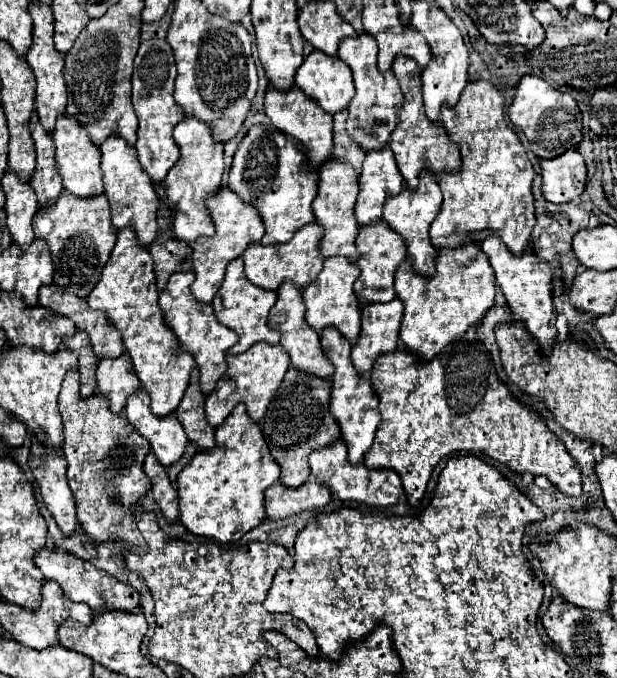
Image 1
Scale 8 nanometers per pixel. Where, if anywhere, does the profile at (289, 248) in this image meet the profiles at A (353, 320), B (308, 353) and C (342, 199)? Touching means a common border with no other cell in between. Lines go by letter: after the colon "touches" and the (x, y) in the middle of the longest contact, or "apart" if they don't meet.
A: touches (316, 276)
B: touches (291, 283)
C: touches (320, 239)

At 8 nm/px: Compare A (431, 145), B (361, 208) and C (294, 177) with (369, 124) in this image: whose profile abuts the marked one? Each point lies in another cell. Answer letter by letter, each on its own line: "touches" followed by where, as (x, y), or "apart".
A: touches (400, 105)
B: touches (377, 149)
C: apart

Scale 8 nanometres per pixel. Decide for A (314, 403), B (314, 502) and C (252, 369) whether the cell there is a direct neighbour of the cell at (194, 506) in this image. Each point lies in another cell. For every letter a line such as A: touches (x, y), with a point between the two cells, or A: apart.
A: touches (270, 450)
B: touches (263, 498)
C: touches (245, 413)

